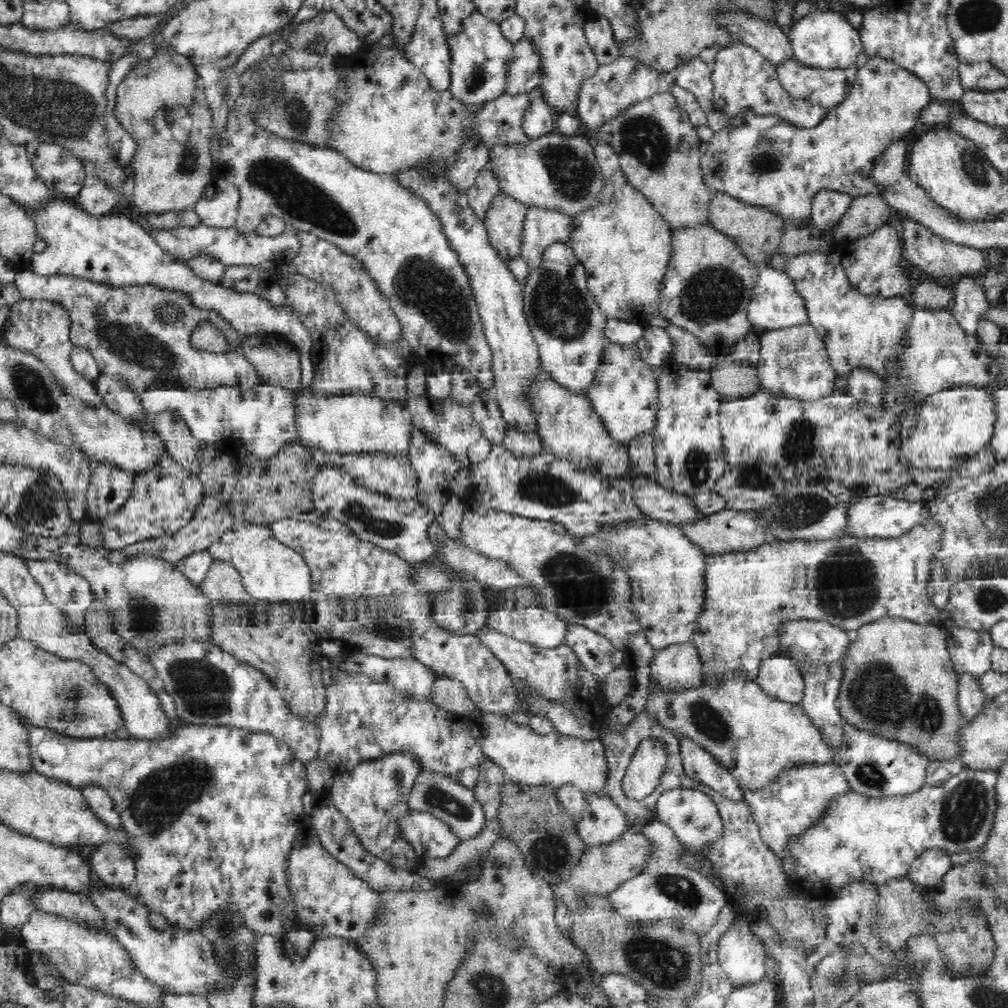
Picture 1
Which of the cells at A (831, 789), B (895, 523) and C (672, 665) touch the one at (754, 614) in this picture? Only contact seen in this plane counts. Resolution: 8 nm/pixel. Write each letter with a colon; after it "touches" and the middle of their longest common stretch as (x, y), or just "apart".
A: apart
B: touches (887, 538)
C: touches (699, 654)

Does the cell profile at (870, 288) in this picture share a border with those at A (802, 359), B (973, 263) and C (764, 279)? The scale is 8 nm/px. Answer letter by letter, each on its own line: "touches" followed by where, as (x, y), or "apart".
A: apart
B: touches (899, 261)
C: apart

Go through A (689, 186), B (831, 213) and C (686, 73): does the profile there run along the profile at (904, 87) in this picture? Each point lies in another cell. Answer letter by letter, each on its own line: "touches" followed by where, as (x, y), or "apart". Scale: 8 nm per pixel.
A: touches (701, 172)
B: touches (826, 188)
C: touches (724, 125)

